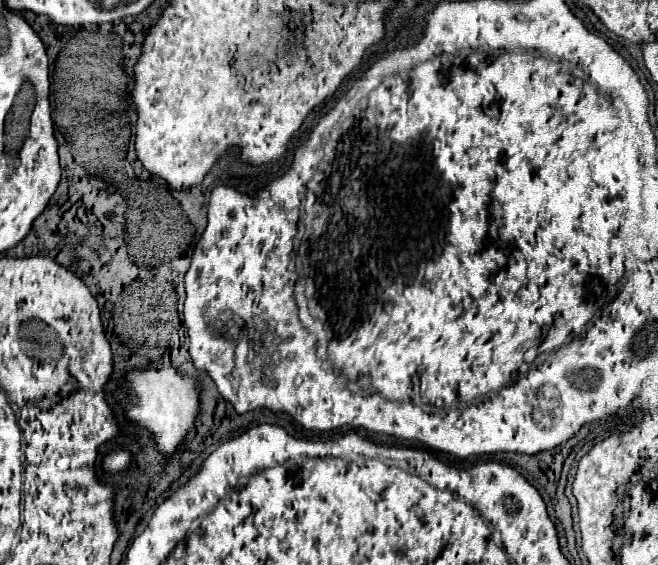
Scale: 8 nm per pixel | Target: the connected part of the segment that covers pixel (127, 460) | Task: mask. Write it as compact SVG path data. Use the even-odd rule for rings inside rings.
M114 449L110 455L104 457L104 469L110 473L124 471L130 467L130 463L132 463L132 455L124 449Z

